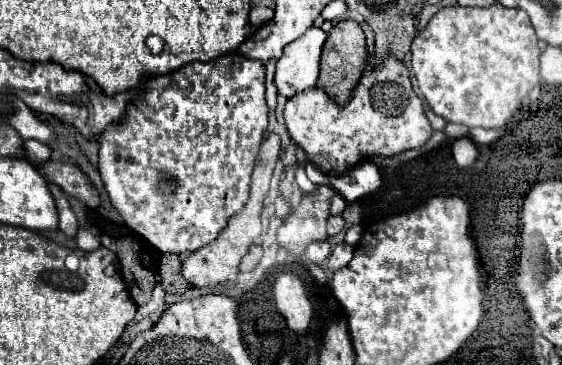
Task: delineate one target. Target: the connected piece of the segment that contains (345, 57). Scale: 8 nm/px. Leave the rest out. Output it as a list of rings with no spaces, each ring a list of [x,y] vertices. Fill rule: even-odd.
[[[343,19],[339,23],[333,25],[333,29],[327,33],[327,41],[323,45],[323,53],[321,53],[321,69],[319,69],[319,79],[317,79],[317,87],[325,87],[329,91],[329,95],[337,101],[337,103],[345,103],[353,91],[353,87],[359,81],[363,63],[367,57],[367,47],[365,47],[365,35],[363,29],[359,27],[359,23],[351,21],[351,19]]]

